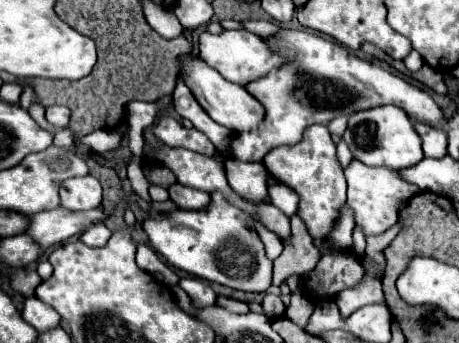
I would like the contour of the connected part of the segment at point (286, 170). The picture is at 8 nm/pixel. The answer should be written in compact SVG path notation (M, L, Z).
M312 126L304 134L304 142L296 146L278 146L264 158L266 170L282 184L290 186L300 196L298 216L306 222L312 238L326 238L338 216L340 206L346 202L346 180L336 160L336 146L326 126Z

